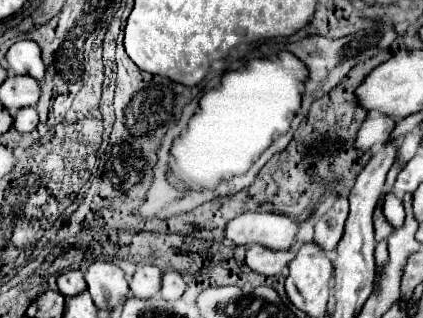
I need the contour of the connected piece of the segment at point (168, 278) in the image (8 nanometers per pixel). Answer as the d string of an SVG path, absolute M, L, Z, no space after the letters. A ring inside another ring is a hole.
M163 272L163 282L161 282L161 296L169 302L177 300L185 290L185 282L181 274L177 272Z

